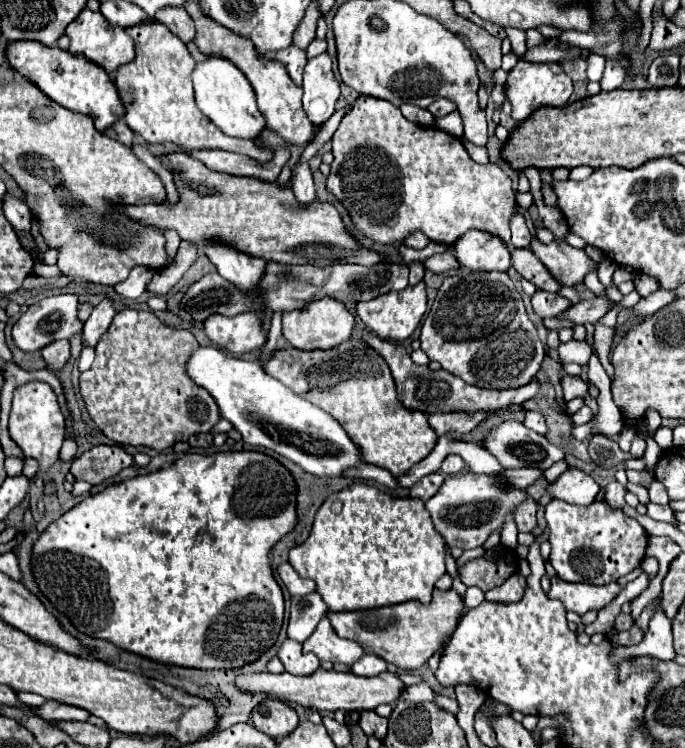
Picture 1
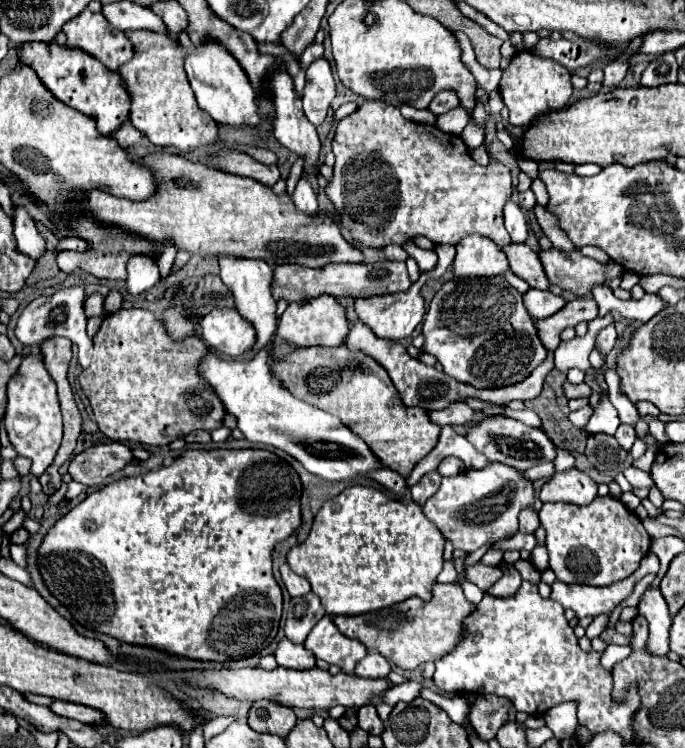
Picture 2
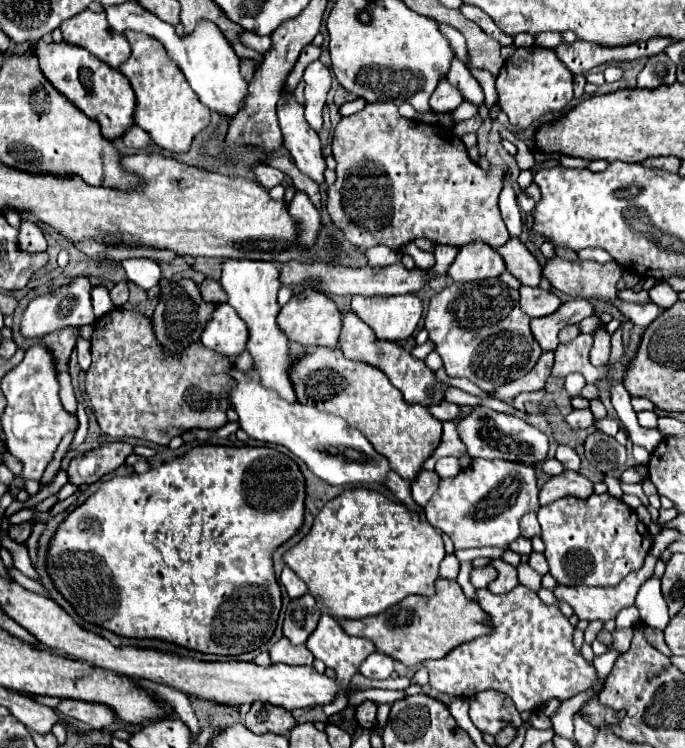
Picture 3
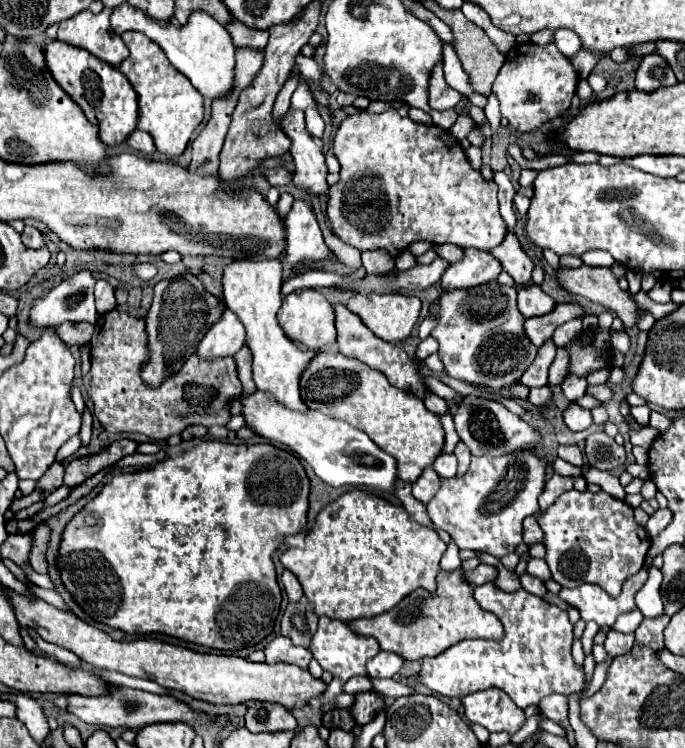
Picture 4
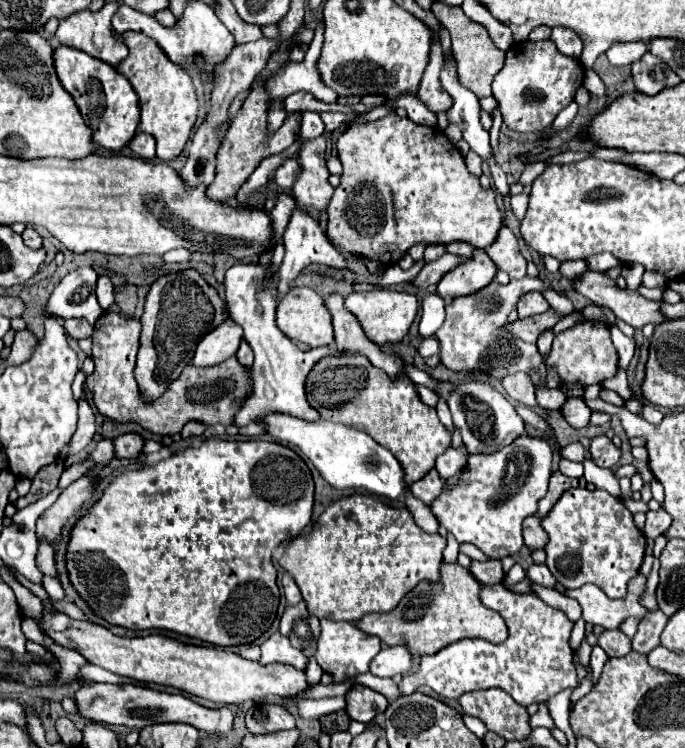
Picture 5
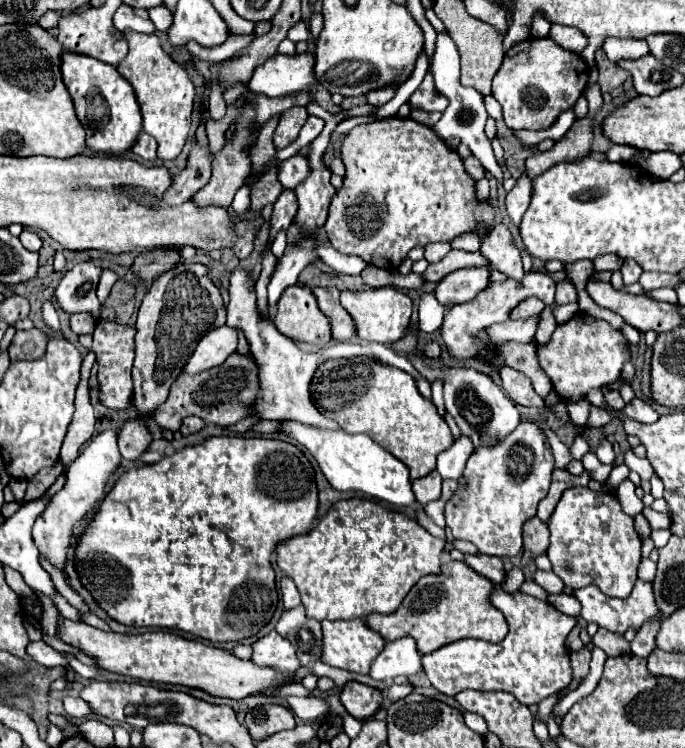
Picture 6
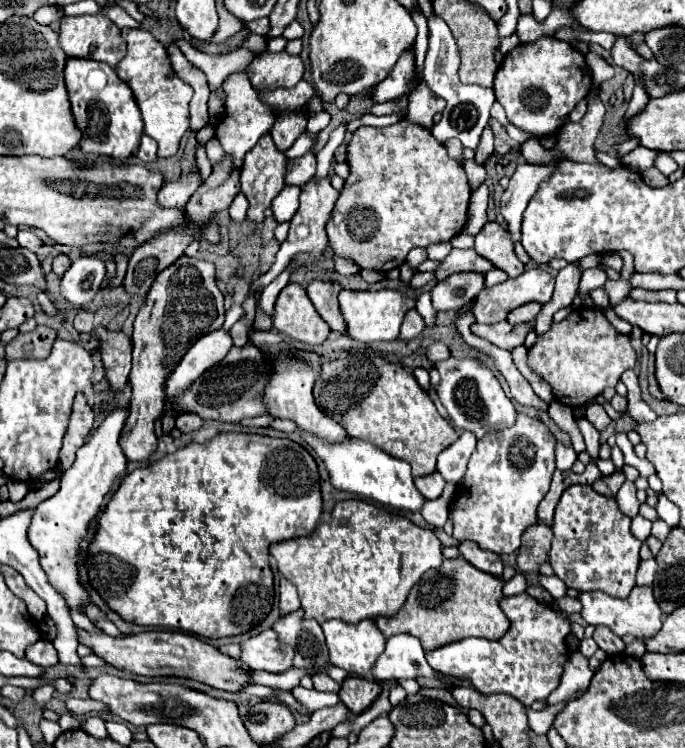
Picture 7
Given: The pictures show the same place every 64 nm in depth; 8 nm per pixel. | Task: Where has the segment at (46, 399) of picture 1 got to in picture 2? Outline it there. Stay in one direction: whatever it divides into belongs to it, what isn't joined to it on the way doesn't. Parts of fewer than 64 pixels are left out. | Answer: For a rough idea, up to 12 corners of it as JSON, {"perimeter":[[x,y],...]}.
{"perimeter":[[26,356],[8,382],[4,418],[32,474],[62,442],[56,384],[42,356]]}

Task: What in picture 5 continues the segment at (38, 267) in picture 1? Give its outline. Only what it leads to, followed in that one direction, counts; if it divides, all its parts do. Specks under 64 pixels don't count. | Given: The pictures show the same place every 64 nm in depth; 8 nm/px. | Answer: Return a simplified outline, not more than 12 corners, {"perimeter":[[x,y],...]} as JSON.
{"perimeter":[[32,226],[22,232],[28,248],[40,248],[42,238]]}

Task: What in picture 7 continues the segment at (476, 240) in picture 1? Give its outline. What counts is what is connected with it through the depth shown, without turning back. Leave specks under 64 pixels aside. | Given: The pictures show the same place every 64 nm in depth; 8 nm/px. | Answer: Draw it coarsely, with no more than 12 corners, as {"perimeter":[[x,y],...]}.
{"perimeter":[[458,272],[432,290],[436,310],[460,310],[484,288],[484,274]]}

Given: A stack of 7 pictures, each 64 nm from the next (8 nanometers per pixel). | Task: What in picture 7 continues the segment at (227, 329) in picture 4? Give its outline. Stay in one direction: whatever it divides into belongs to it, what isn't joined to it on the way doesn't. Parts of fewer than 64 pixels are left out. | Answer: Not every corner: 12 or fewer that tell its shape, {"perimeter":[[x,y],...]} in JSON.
{"perimeter":[[222,328],[202,336],[172,372],[166,394],[222,362],[234,342]]}

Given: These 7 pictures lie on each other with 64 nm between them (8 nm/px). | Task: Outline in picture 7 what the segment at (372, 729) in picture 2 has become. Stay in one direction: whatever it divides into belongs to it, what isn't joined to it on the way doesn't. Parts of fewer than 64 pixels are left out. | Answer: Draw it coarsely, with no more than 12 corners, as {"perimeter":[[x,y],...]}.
{"perimeter":[[352,676],[338,696],[352,714],[372,706],[382,688],[378,682]]}

